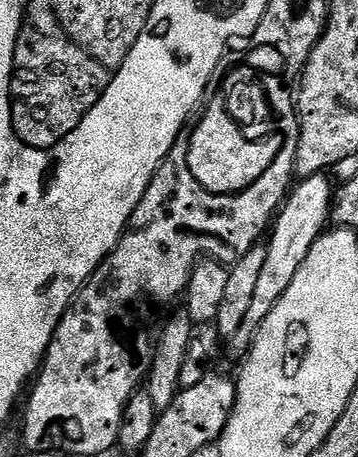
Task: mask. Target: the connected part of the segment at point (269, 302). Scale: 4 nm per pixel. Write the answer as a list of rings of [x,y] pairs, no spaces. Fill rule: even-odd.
[[[323,173],[304,177],[292,188],[287,195],[287,200],[283,202],[283,207],[279,210],[265,241],[267,254],[265,263],[261,266],[261,275],[257,278],[253,303],[245,315],[245,323],[241,323],[237,335],[233,335],[229,339],[231,353],[233,356],[239,357],[238,359],[246,358],[247,354],[251,352],[251,344],[255,342],[255,333],[258,331],[259,325],[265,323],[269,311],[273,311],[273,307],[277,307],[281,295],[285,295],[285,291],[289,291],[289,283],[293,283],[301,263],[305,263],[305,259],[309,259],[309,251],[313,247],[313,243],[317,243],[317,239],[323,236],[328,228],[333,196],[333,184],[331,185],[330,180],[332,181],[332,178]]]

